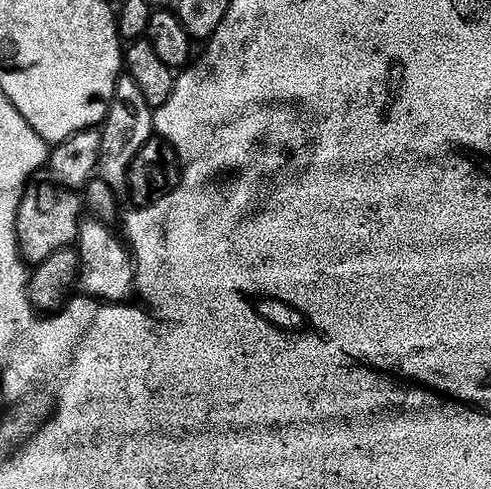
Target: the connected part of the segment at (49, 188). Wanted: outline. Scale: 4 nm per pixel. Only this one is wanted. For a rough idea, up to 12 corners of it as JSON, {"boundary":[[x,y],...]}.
{"boundary":[[29,178],[16,213],[16,249],[35,264],[72,246],[82,198]]}

